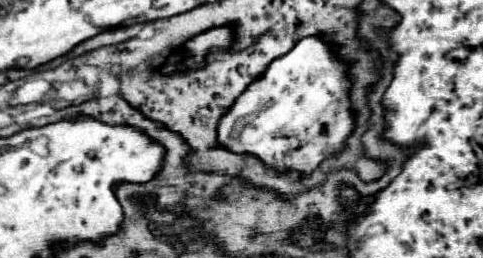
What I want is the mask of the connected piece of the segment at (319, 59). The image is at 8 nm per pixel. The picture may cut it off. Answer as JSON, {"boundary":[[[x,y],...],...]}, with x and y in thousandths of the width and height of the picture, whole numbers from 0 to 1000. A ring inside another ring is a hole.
{"boundary":[[[631,143],[594,213],[569,229],[557,267],[495,368],[474,438],[453,469],[453,554],[487,593],[528,593],[557,647],[644,671],[669,609],[702,585],[714,531],[731,508],[731,430],[718,384],[723,329],[714,244],[689,221],[685,182],[665,143]]]}

